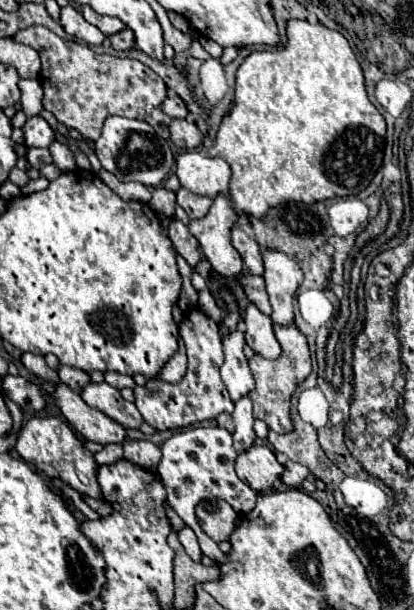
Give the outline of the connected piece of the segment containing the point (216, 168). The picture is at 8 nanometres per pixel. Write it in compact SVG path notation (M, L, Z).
M184 151L176 157L176 175L182 187L196 195L230 197L230 165L218 157L206 157L200 151Z

